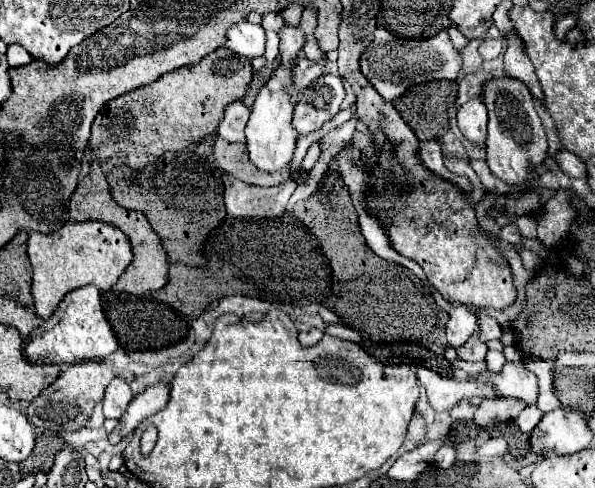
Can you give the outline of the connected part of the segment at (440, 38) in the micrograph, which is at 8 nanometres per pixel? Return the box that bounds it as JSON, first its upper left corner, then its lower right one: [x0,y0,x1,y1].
[360,29,462,101]

